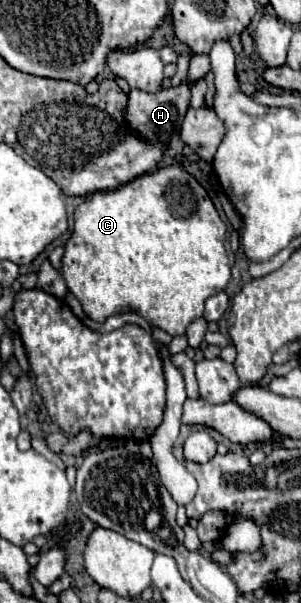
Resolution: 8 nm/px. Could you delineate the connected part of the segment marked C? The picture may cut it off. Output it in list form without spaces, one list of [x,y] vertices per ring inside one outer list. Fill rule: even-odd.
[[[175,164],[133,178],[115,190],[95,192],[81,202],[75,208],[75,230],[65,244],[61,274],[91,320],[105,322],[113,314],[137,312],[153,326],[177,336],[185,334],[185,328],[203,314],[205,300],[225,290],[231,278],[225,234],[227,226],[207,190],[195,176]]]

